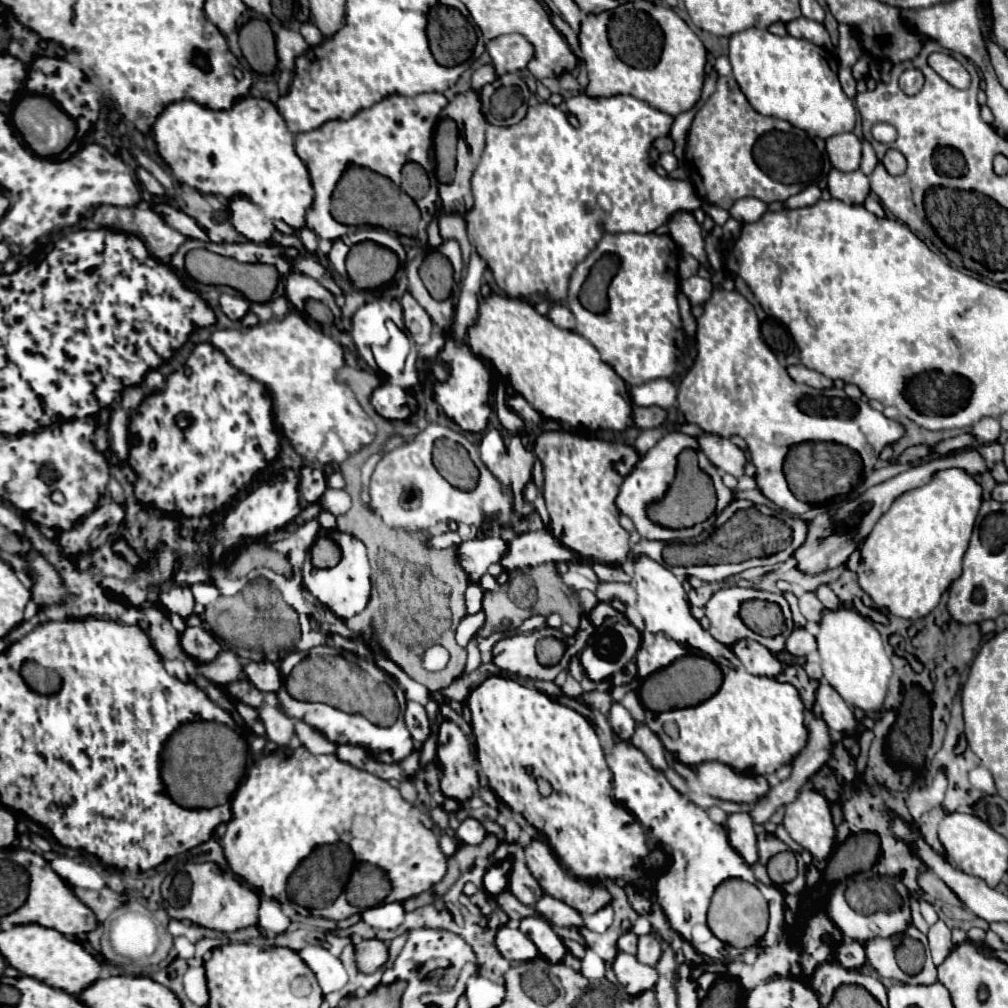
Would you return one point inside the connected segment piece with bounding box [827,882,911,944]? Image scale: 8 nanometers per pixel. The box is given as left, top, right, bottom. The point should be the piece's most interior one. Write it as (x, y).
(856, 926)

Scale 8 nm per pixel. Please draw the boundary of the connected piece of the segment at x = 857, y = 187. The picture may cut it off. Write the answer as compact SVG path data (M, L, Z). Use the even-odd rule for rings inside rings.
M829 172L829 192L833 198L843 200L845 204L863 204L869 196L869 178L861 172Z

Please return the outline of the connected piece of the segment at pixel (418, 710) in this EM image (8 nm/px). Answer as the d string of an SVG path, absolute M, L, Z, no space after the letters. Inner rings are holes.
M407 702L405 724L407 724L407 730L411 732L411 738L417 744L423 744L431 734L431 722L427 718L425 706L421 706L419 702Z

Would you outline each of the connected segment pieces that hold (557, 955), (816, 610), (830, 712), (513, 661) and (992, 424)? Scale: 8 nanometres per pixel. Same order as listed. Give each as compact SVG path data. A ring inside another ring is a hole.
M527 916L521 920L521 930L535 942L541 956L545 956L549 962L555 964L563 960L567 948L563 946L561 938L553 932L551 924L547 924L547 920L537 916Z
M805 592L805 594L801 594L801 596L799 596L799 608L801 608L801 614L803 614L807 620L819 622L823 604L821 604L821 600L817 598L815 592Z
M823 680L815 698L815 712L823 716L823 720L831 730L855 732L857 728L857 718L853 714L853 708L839 696L839 692L835 692L835 688L831 688L831 684Z
M537 632L503 638L493 646L493 662L501 670L509 670L523 678L554 681L559 672L568 667L574 652L566 650L558 664L545 667L537 660L535 644L537 644ZM517 668L519 673L515 672Z
M981 418L973 428L971 428L971 434L977 438L979 444L985 444L985 442L991 442L991 440L997 440L999 434L1001 434L1001 424L997 418Z

